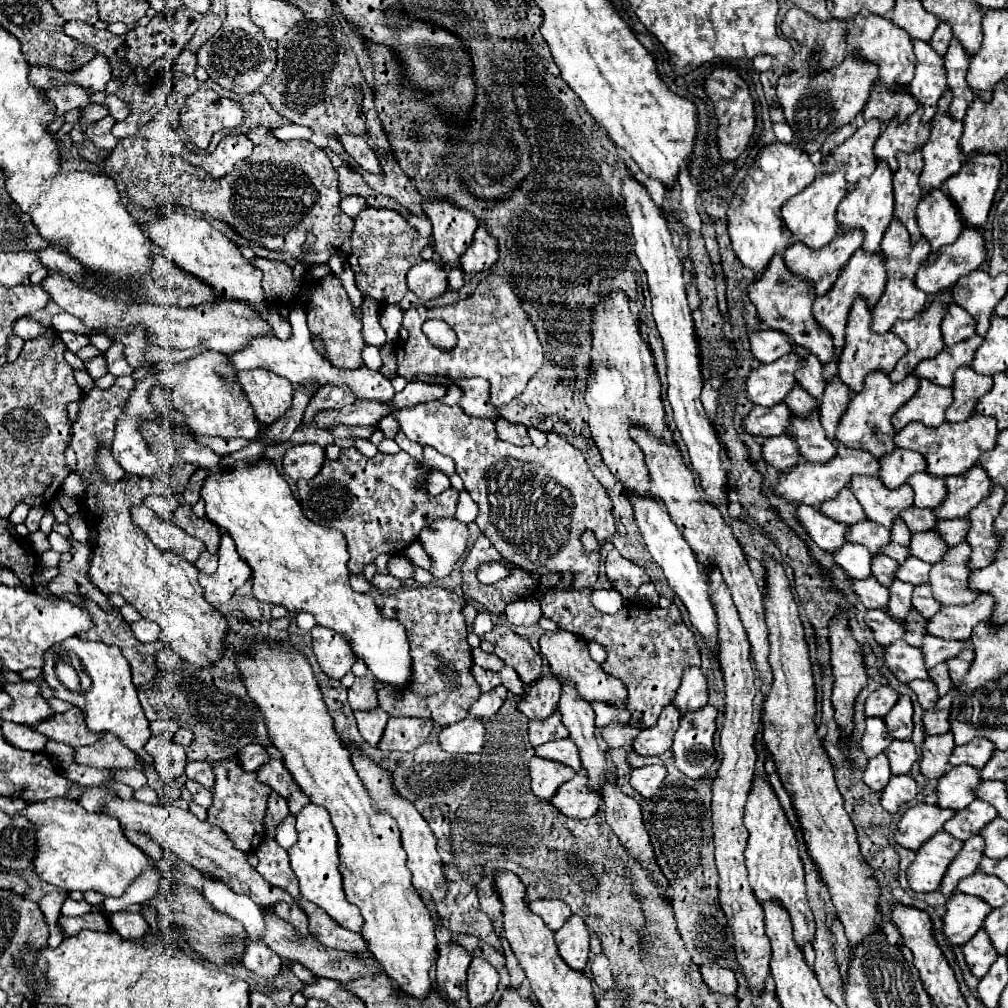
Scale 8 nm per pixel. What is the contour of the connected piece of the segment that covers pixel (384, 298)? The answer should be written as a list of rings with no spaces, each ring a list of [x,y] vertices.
[[[366,207],[358,217],[354,217],[350,243],[352,251],[348,255],[348,263],[356,273],[358,289],[382,303],[400,303],[408,291],[406,273],[420,259],[420,251],[428,245],[428,239],[410,227],[398,211]]]

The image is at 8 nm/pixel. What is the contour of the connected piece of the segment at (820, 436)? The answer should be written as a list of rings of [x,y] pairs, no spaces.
[[[812,413],[808,421],[794,417],[788,435],[798,441],[800,453],[806,461],[830,461],[836,455],[836,447],[824,437],[824,429],[816,413]]]

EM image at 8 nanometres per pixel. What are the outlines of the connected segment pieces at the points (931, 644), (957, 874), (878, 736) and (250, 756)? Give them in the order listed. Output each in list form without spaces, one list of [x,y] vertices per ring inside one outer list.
[[[928,635],[924,639],[922,651],[924,651],[924,659],[926,659],[928,669],[932,669],[934,665],[944,663],[944,661],[956,657],[956,653],[964,651],[970,645],[972,645],[970,639],[968,641],[948,641],[948,639],[936,639],[936,637]]]
[[[980,835],[966,839],[962,851],[950,863],[950,867],[948,867],[948,871],[942,879],[940,891],[944,895],[952,895],[956,891],[956,885],[960,883],[960,879],[970,877],[972,873],[978,871],[978,865],[982,861],[982,857],[984,857],[984,839]]]
[[[868,717],[866,719],[866,731],[862,735],[862,751],[872,759],[878,753],[886,751],[892,743],[892,737],[888,737],[888,729],[884,729],[884,719],[880,717]]]
[[[248,745],[238,753],[238,759],[244,771],[258,771],[260,765],[266,765],[270,761],[270,753],[262,745]]]

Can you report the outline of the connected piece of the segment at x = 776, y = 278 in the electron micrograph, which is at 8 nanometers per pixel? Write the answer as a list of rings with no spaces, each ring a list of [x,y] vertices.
[[[780,255],[772,257],[768,269],[762,275],[758,275],[756,281],[748,287],[748,295],[750,295],[750,301],[756,305],[760,319],[770,329],[788,333],[788,337],[796,345],[814,353],[822,365],[836,359],[836,347],[832,343],[832,335],[828,335],[826,329],[820,329],[820,325],[816,325],[816,319],[812,317],[812,305],[816,299],[816,293],[812,291],[812,283],[804,281],[804,277],[788,271],[788,267],[784,265],[784,259]]]

